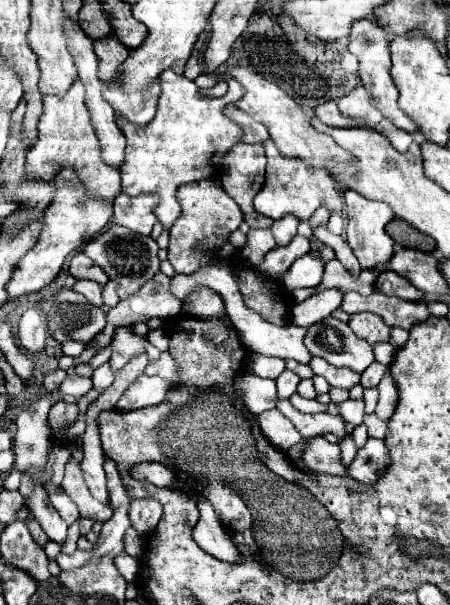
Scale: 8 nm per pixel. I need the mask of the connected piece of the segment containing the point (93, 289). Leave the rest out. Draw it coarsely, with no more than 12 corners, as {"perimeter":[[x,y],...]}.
{"perimeter":[[77,281],[73,291],[101,307],[101,285],[95,281]]}

